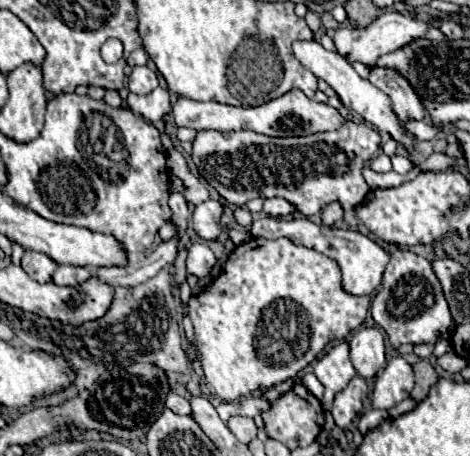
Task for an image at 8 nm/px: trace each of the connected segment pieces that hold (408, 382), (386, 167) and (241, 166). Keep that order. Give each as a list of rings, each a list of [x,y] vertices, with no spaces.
[[[392,358],[386,368],[376,376],[374,392],[372,392],[372,408],[388,410],[410,396],[414,388],[412,366],[402,358]]]
[[[380,154],[376,156],[372,162],[370,162],[370,168],[374,172],[390,172],[392,170],[392,164],[390,164],[390,158],[386,154]]]
[[[344,122],[334,132],[318,132],[300,138],[272,138],[256,132],[198,132],[192,160],[200,176],[234,206],[244,206],[252,198],[284,198],[300,214],[314,216],[330,202],[340,202],[344,210],[360,206],[370,192],[362,176],[364,164],[378,154],[380,134],[366,122]]]

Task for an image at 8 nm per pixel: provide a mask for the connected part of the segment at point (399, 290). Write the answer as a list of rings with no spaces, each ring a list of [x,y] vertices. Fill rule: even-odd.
[[[398,248],[390,256],[390,262],[382,276],[382,288],[372,300],[370,314],[374,322],[386,330],[388,340],[394,348],[420,342],[434,344],[444,332],[448,334],[448,326],[452,322],[446,298],[432,270],[432,264],[406,248]]]

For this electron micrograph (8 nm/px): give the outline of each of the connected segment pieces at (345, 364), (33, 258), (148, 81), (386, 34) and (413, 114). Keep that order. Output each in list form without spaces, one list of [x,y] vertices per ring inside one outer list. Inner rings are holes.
[[[342,340],[338,344],[334,344],[334,348],[330,348],[328,354],[324,354],[320,360],[316,360],[312,364],[316,378],[324,384],[326,392],[322,398],[322,404],[326,410],[330,410],[332,398],[336,392],[340,392],[342,388],[346,388],[346,384],[350,382],[350,378],[356,376],[356,370],[350,362],[350,348],[348,342]]]
[[[26,250],[24,258],[22,258],[22,268],[26,270],[26,274],[30,278],[34,278],[40,284],[46,284],[46,282],[52,282],[52,274],[56,272],[58,264],[46,254]]]
[[[134,66],[128,80],[128,88],[134,94],[148,94],[158,86],[158,76],[148,66]]]
[[[384,12],[380,18],[376,18],[370,26],[366,28],[338,28],[334,32],[334,44],[338,48],[338,54],[344,56],[348,62],[362,62],[366,66],[374,66],[374,62],[378,60],[378,56],[394,52],[402,46],[408,46],[412,40],[418,38],[426,38],[430,24],[426,20],[414,18],[414,16],[406,16],[400,12]]]
[[[374,66],[370,70],[368,80],[376,88],[380,88],[386,96],[390,96],[390,100],[394,104],[394,112],[402,122],[406,122],[406,120],[422,120],[426,116],[426,108],[420,102],[418,94],[414,92],[410,82],[396,68]]]

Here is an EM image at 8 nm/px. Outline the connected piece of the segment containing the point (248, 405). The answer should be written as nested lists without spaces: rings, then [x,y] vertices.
[[[254,394],[254,396],[242,398],[238,402],[222,402],[218,406],[218,414],[224,422],[228,422],[230,416],[250,416],[250,418],[254,418],[254,416],[266,412],[268,408],[270,408],[270,400],[266,400],[260,394]]]

